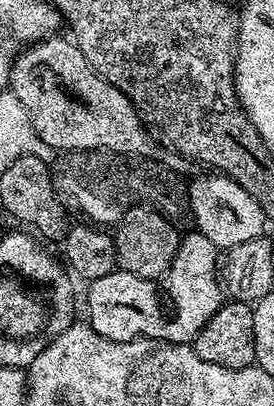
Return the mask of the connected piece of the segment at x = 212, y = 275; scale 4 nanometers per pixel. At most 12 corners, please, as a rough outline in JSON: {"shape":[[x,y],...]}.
{"shape":[[181,237],[161,282],[88,286],[106,340],[195,343],[226,298],[218,247]]}

